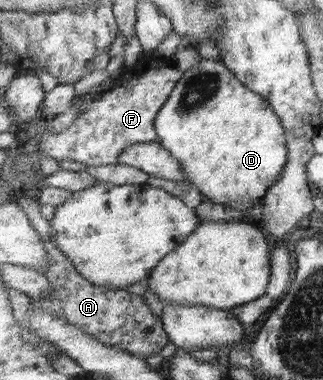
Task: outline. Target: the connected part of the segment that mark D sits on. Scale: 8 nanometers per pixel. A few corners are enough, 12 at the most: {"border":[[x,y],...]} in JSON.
{"border":[[223,61],[156,119],[204,199],[239,213],[289,164],[267,98]]}

